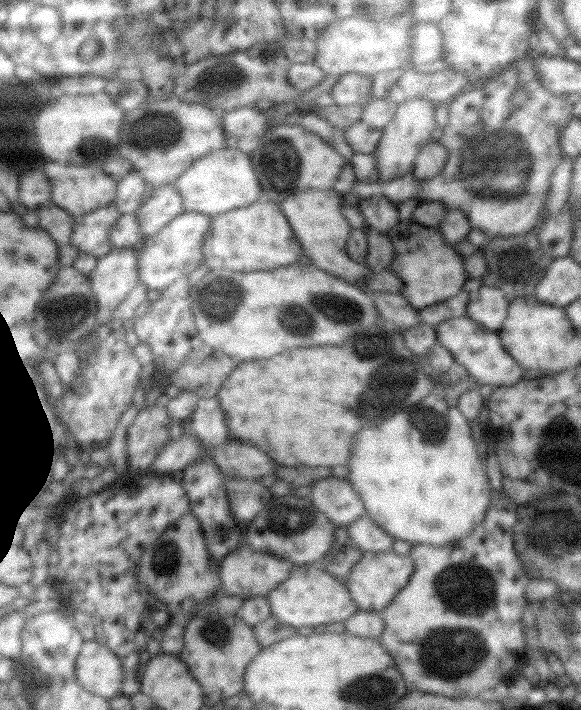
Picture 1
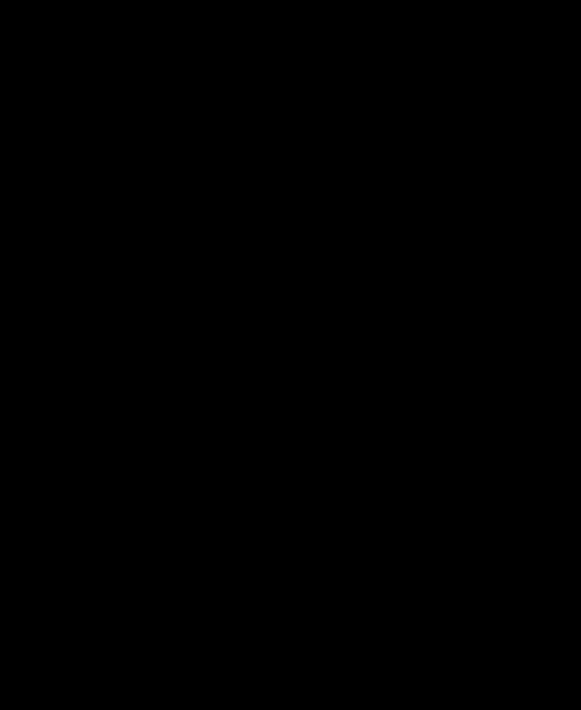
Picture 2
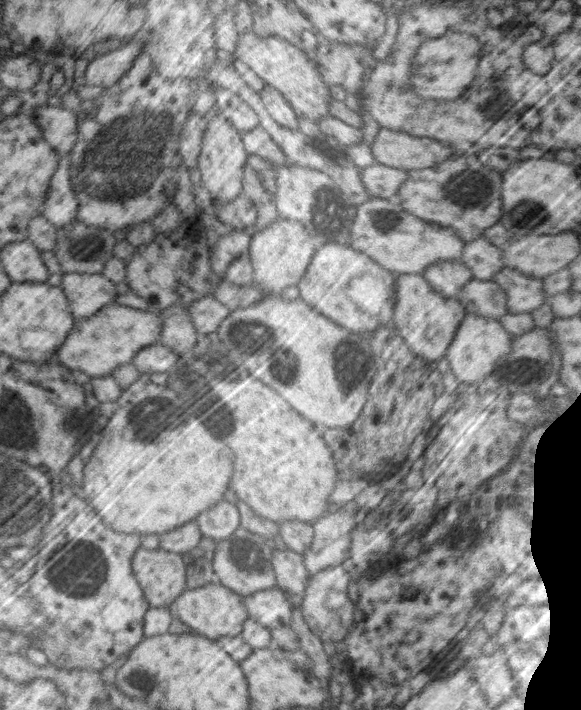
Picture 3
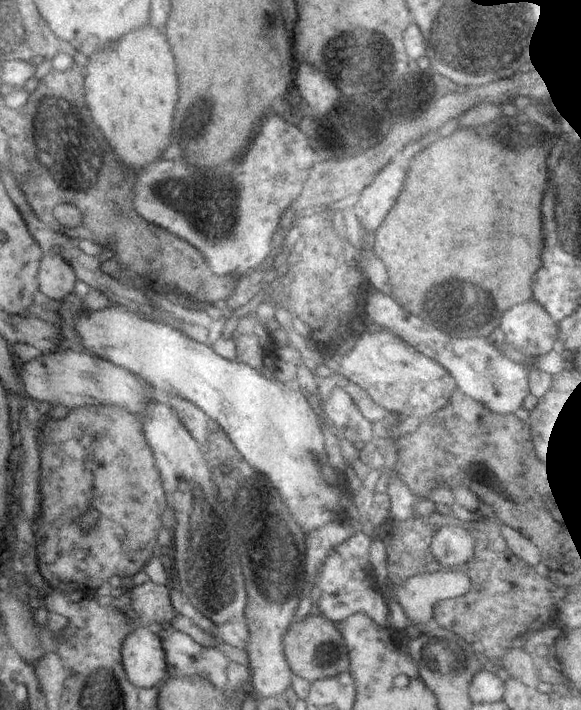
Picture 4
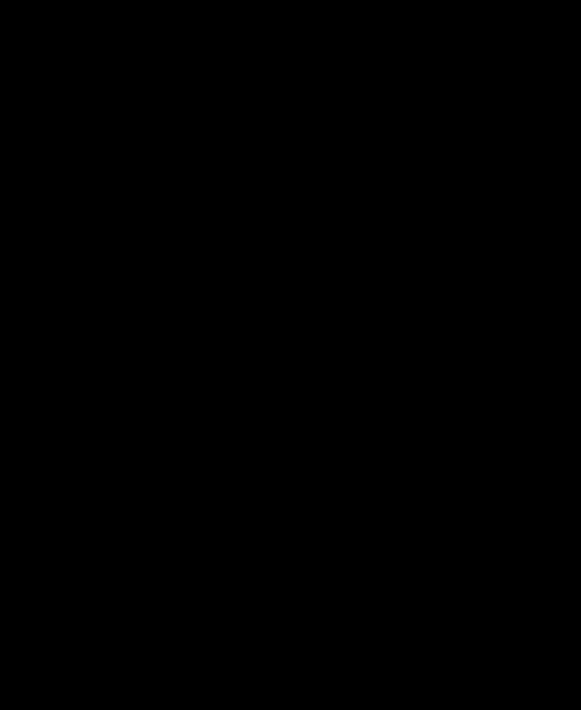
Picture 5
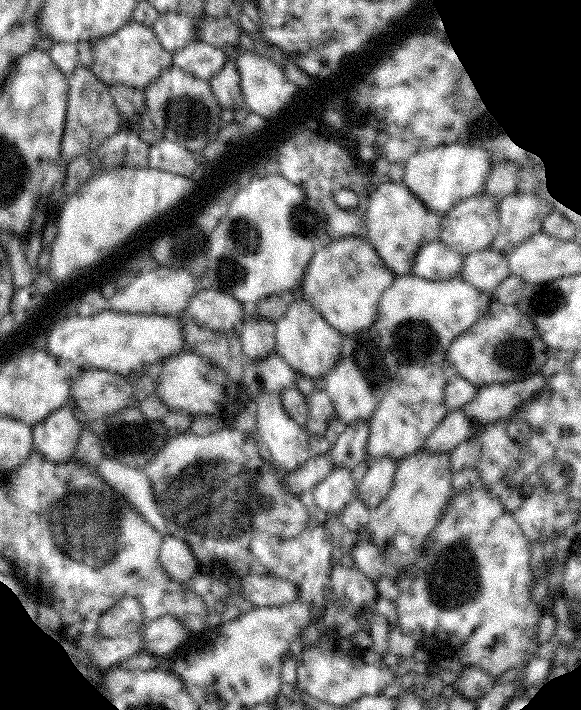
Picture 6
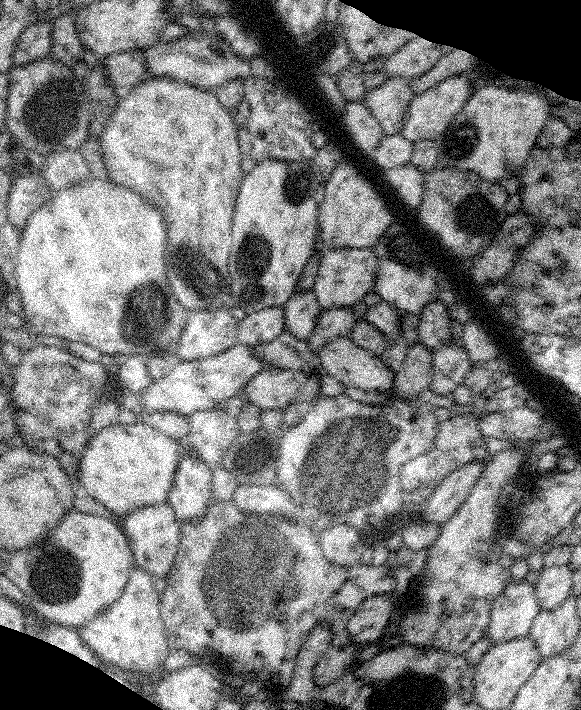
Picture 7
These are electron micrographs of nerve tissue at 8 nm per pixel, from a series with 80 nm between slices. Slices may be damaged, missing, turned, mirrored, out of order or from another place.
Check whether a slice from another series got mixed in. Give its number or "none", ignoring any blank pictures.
4

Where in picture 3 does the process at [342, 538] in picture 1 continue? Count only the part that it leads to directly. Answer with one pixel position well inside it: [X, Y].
[199, 562]

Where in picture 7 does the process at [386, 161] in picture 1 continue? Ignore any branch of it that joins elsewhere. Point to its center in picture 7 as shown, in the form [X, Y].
[355, 367]

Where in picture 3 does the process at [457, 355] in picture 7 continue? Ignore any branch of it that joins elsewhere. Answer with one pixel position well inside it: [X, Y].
[238, 113]

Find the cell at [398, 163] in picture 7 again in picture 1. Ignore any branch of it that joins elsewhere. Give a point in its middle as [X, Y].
[130, 188]

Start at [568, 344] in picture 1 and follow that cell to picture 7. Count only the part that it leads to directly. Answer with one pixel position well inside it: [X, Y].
[123, 466]

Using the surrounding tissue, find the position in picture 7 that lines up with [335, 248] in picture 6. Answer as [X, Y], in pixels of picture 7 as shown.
[331, 190]

